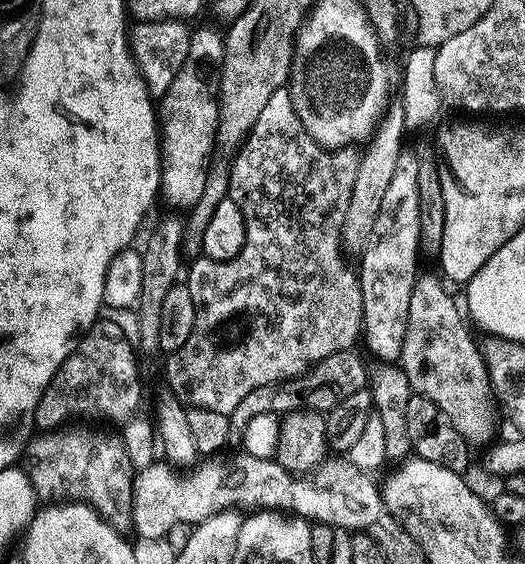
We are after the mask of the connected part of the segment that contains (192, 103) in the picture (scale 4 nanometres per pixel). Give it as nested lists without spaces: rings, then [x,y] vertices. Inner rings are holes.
[[[200,27],[191,32],[186,61],[170,81],[170,89],[158,99],[159,194],[172,207],[191,209],[206,189],[208,168],[216,149],[218,129],[218,87],[204,67],[219,68],[224,59],[224,41],[221,32],[212,27]]]

